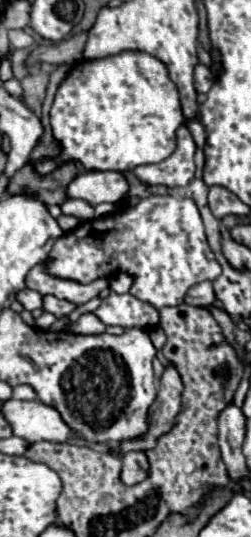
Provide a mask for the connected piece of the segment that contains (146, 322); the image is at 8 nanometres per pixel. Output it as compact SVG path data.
M111 292L93 314L107 326L111 324L123 328L153 328L159 322L159 312L153 310L153 306L133 298L131 294L115 292Z

